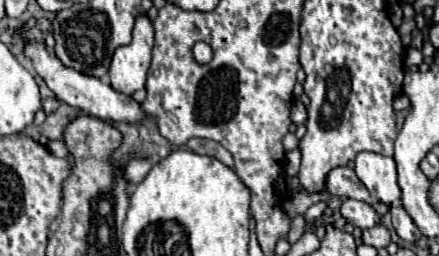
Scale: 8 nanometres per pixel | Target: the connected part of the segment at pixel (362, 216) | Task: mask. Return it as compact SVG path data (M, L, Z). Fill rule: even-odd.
M346 198L340 206L340 212L342 216L354 224L354 226L376 226L380 222L380 216L376 214L376 210L366 204L366 202L360 202L360 200L352 200L352 198Z

